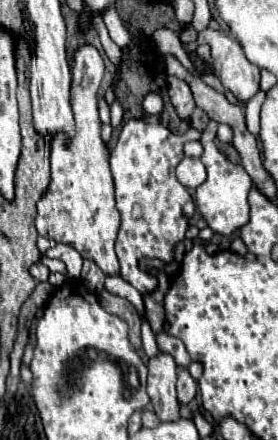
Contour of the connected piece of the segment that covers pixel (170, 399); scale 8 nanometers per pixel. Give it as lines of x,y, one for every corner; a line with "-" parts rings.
157,353
149,359
149,379
147,393
151,397
153,409
161,421
177,421
179,419
179,401
175,395
177,381
177,365
169,353

